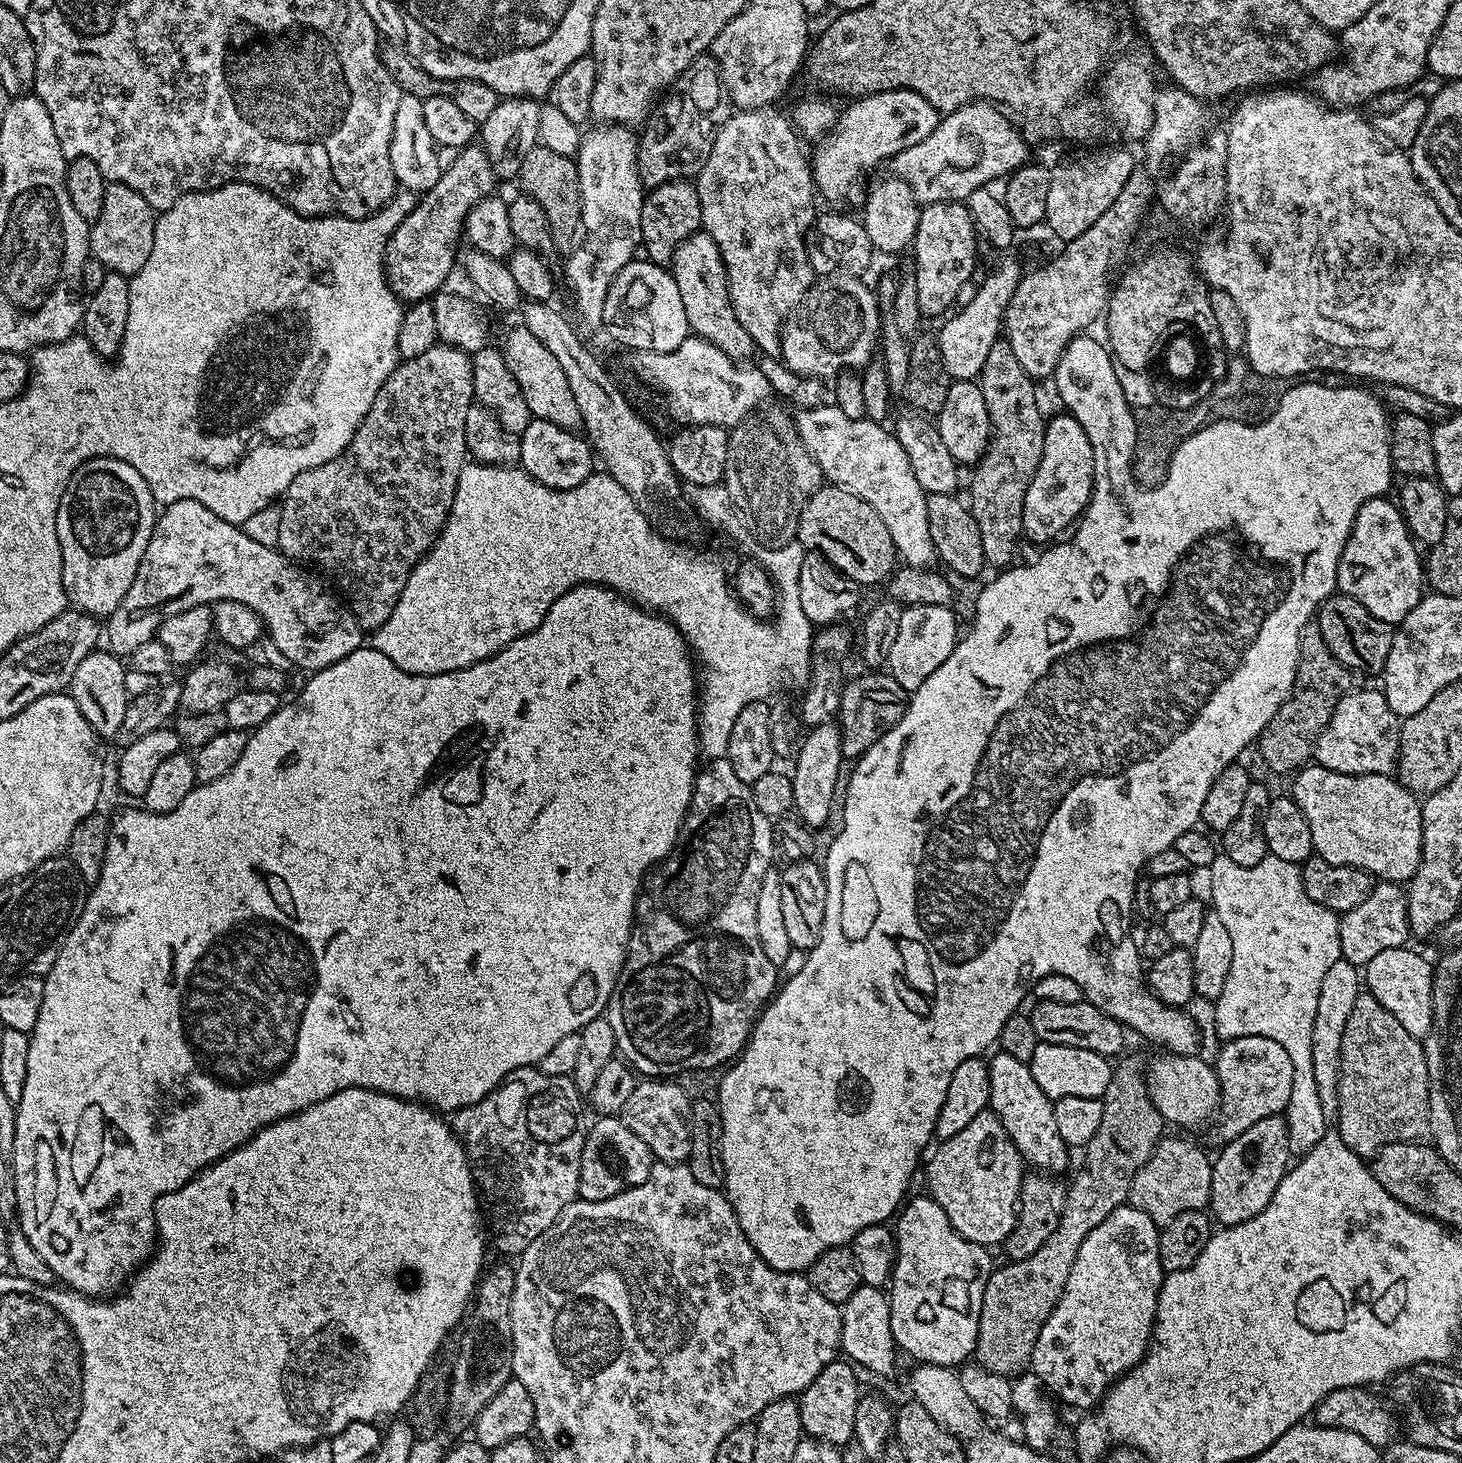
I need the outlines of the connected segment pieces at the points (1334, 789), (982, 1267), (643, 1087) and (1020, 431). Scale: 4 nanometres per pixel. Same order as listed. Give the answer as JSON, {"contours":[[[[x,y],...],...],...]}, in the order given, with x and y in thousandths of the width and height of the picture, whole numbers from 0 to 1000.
{"contours":[[[[899,521],[886,528],[882,543],[896,562],[896,573],[899,584],[915,592],[926,592],[936,596],[944,603],[960,605],[966,601],[973,586],[973,550],[968,541],[964,541],[952,530],[918,529],[907,526]]],[[[624,817],[615,826],[614,833],[611,837],[613,863],[610,865],[609,876],[609,906],[614,922],[616,925],[622,924],[625,928],[624,930],[657,934],[668,923],[673,876],[679,864],[676,859],[676,854],[674,851],[658,846],[658,843],[655,843],[653,838],[650,838],[650,833],[647,833],[644,824],[642,824],[642,822],[638,820],[637,817],[631,817]]],[[[457,737],[438,738],[423,762],[429,771],[442,781],[449,794],[456,796],[470,794],[473,785],[473,752],[465,742]]],[[[683,231],[677,239],[674,247],[669,258],[672,267],[672,272],[674,275],[676,282],[679,284],[680,300],[673,310],[672,314],[667,318],[665,325],[665,342],[663,347],[666,357],[669,357],[669,365],[672,365],[672,379],[674,386],[687,390],[693,385],[695,380],[695,371],[698,371],[700,360],[699,360],[699,346],[702,346],[702,335],[705,335],[705,329],[710,321],[710,316],[713,316],[713,305],[714,304],[714,291],[715,284],[711,282],[711,276],[709,274],[709,265],[707,258],[699,252],[698,247],[694,243],[694,239],[687,231]]]]}

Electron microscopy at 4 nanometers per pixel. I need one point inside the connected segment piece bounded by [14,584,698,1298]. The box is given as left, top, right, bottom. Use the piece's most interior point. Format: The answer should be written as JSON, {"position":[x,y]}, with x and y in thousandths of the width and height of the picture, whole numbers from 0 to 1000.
{"position":[283,604]}

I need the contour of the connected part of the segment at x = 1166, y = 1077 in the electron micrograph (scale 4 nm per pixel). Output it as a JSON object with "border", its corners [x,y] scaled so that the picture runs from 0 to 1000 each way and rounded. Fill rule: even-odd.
{"border":[[[793,720],[786,727],[784,727],[784,738],[785,742],[786,751],[789,756],[794,761],[794,764],[800,769],[805,768],[807,771],[818,771],[823,766],[828,766],[832,762],[834,756],[834,738],[832,735],[831,729],[824,725],[821,725],[820,721],[805,722],[804,720]]]}

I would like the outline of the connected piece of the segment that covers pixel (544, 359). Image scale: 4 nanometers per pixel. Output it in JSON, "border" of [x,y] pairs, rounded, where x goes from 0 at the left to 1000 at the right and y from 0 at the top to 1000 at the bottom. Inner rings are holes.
{"border":[[[354,223],[343,234],[345,247],[352,256],[357,269],[360,272],[360,278],[363,278],[365,285],[373,288],[379,288],[379,291],[384,291],[389,294],[397,292],[395,275],[393,275],[393,269],[390,269],[390,264],[387,264],[387,256],[384,256],[384,250],[382,250],[382,245],[363,228],[363,226]]]}

